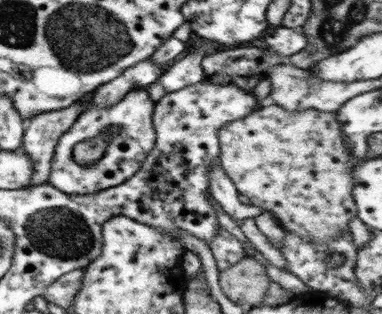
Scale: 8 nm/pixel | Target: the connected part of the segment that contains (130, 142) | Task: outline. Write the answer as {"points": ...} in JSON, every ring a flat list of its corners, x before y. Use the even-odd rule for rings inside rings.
{"points":[[147,88,132,89,120,102,106,108,90,106,76,119,76,122,58,141,51,160,51,171,48,185,64,194,84,195,105,191,108,188,122,185,136,175,148,153,155,145,153,112,155,102,148,97],[115,130,115,136,109,140,106,152,94,164,80,164,74,159,73,148,83,140]]}

